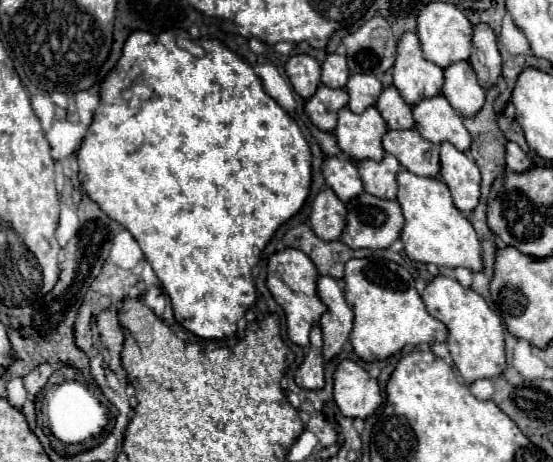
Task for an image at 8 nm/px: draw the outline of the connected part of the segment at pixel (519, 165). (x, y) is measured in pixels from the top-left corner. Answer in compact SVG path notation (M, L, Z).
M508 142L508 170L510 172L526 172L530 168L534 168L534 162L520 150L520 146L516 142Z

